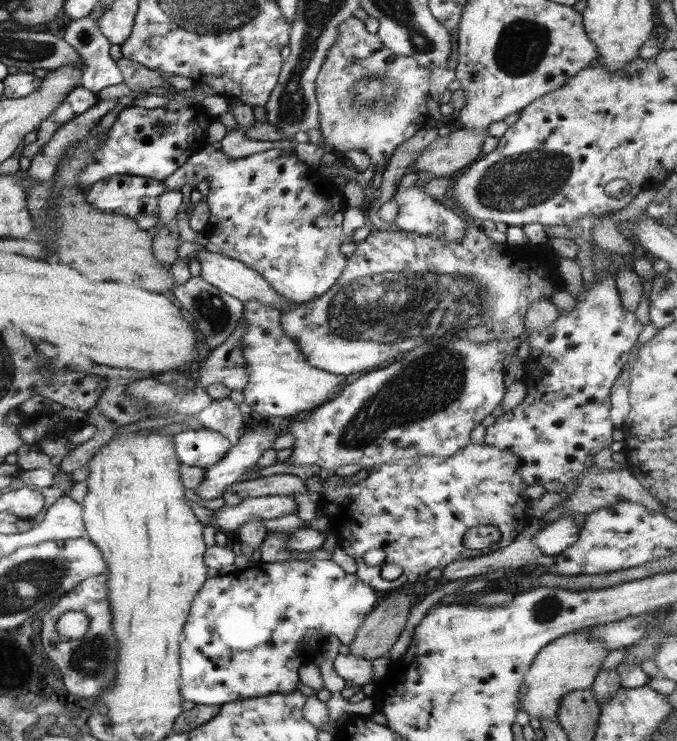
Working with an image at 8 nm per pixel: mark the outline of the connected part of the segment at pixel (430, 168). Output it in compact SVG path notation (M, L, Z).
M454 130L448 136L438 137L426 146L416 156L410 170L428 177L454 177L482 156L480 153L485 138L485 130Z

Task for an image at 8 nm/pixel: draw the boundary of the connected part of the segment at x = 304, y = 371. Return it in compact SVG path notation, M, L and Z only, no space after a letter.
M260 301L244 303L243 318L246 318L246 329L240 337L240 348L248 383L243 394L251 410L262 417L281 416L288 420L297 417L299 412L314 410L332 400L351 378L312 366L298 348L297 342L294 342L294 338L286 336L280 317L281 312L278 309Z

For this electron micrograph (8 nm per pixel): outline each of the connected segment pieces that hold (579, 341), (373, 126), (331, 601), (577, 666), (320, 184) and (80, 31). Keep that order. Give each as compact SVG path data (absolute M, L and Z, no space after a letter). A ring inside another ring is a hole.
M597 272L594 286L590 290L584 289L584 299L568 314L560 313L548 328L527 334L531 350L525 362L526 374L521 378L527 386L527 395L521 404L496 417L495 422L486 427L485 442L518 456L522 464L517 473L528 485L562 482L567 486L578 473L594 465L597 452L614 442L612 432L616 426L609 418L610 393L644 325L636 319L634 311L622 307L613 274Z
M348 18L344 23L337 27L336 41L334 45L328 50L325 57L325 62L322 64L320 72L315 80L316 98L318 101L318 114L319 114L319 128L321 131L323 141L321 146L328 148L339 157L343 158L346 151L350 149L360 149L370 157L370 164L373 164L374 170L382 169L390 160L394 150L400 146L405 140L412 138L418 131L423 130L426 121L430 119L428 110L428 98L430 96L430 76L431 70L425 68L414 61L414 58L404 57L401 55L394 55L378 38L377 34L370 34L366 31L364 22L358 18Z
M306 559L306 561L286 561L283 563L267 563L261 560L255 566L239 569L228 575L217 575L206 579L204 585L200 587L196 597L191 603L188 618L183 626L184 638L180 643L180 670L181 686L180 694L184 700L194 701L195 704L221 706L228 702L240 701L245 698L256 698L267 694L290 694L298 688L299 669L308 663L314 664L315 658L323 654L329 636L336 636L341 644L350 646L355 640L358 629L366 616L372 613L374 604L378 600L377 590L362 582L355 574L344 571L332 559L318 560Z
M580 629L558 637L538 652L530 669L526 671L523 683L526 694L519 694L519 708L522 708L535 725L542 720L557 720L558 704L566 692L591 688L600 667L606 659L606 648L600 640L590 636L590 630Z
M207 143L202 150L194 152L182 166L178 167L176 172L162 181L164 186L166 186L166 190L181 189L185 184L190 184L192 188L196 188L196 185L198 185L200 181L204 181L209 188L208 194L205 195L205 201L208 203L210 210L208 223L206 228L202 230L202 232L208 236L208 243L205 245L205 248L210 252L222 254L222 256L225 257L232 257L233 260L242 262L245 266L252 268L252 270L258 271L265 280L268 281L268 284L274 288L275 292L282 294L282 298L284 298L286 302L299 305L300 303L314 299L314 297L322 296L328 289L336 284L336 281L342 276L347 266L348 258L341 252L340 246L344 242L352 241L352 236L348 238L348 236L344 234L344 230L342 230L344 208L341 208L340 212L334 212L334 208L332 208L332 204L330 203L330 198L332 198L334 194L341 197L340 188L337 187L330 178L322 176L317 167L302 162L302 159L298 158L293 150L271 148L270 150L266 150L266 152L252 154L252 156L247 156L246 158L226 158L224 152L218 147L218 144L213 145Z
M86 16L71 20L64 30L64 40L76 50L83 61L81 87L97 93L108 86L124 83L117 62L109 54L111 43L92 18Z

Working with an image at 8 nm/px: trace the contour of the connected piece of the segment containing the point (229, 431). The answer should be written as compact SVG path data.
M230 397L210 400L202 405L196 414L191 416L198 417L204 429L224 434L232 442L232 446L238 444L239 430L244 424L244 413L240 411L240 407Z

